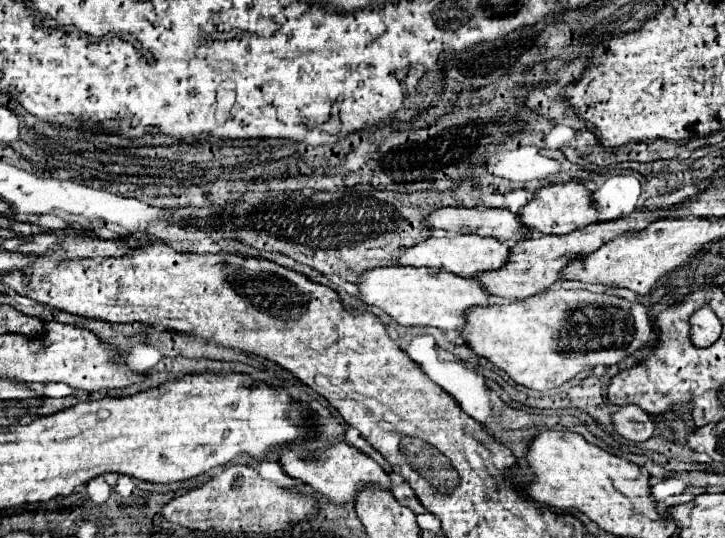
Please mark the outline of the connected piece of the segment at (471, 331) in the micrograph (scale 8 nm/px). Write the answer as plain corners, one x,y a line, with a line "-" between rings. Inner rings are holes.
549,288
539,296
511,302
495,304
485,308
471,308
467,312
467,324
461,330
465,342
473,348
475,354
487,358
497,368
505,370
511,380
533,390
549,390
565,384
583,370
595,368
599,364
613,366
641,350
653,336
653,324
649,320
647,308
639,302
627,302
617,296
607,296
603,292
593,292
585,288

